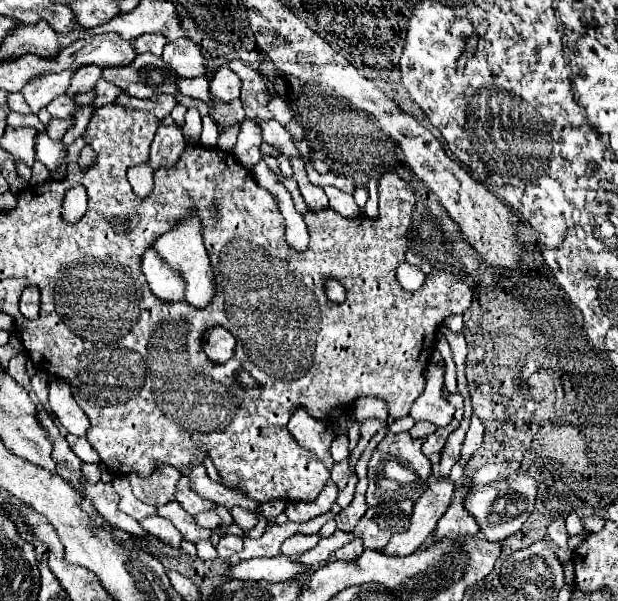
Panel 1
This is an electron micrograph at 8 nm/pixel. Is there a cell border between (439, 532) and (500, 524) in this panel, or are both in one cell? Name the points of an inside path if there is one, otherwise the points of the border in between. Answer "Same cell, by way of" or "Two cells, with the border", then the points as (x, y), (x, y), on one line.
Two cells, with the border (468, 485), (463, 502), (465, 510), (477, 521), (479, 532)

